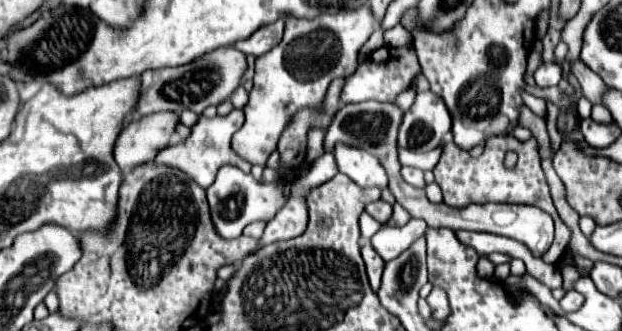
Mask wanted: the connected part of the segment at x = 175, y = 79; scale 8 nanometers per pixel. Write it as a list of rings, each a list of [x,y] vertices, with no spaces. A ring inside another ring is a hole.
[[[230,45],[218,47],[218,51],[210,51],[210,55],[202,55],[202,59],[194,59],[194,63],[186,63],[182,67],[160,67],[158,71],[144,71],[136,117],[144,117],[156,111],[182,113],[184,109],[200,115],[206,107],[218,107],[220,103],[228,101],[240,87],[246,69],[246,55]]]

